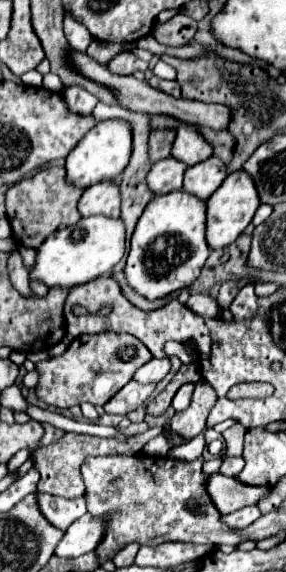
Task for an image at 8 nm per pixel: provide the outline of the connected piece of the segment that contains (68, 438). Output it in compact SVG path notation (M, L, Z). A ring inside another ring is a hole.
M64 433L60 441L38 449L32 459L34 467L40 471L40 481L38 481L38 493L48 493L48 495L58 495L66 499L82 497L84 495L84 483L80 477L80 465L84 463L86 457L90 455L116 455L124 451L112 451L110 443L112 439L104 437L92 437L92 435L76 435L76 433Z

